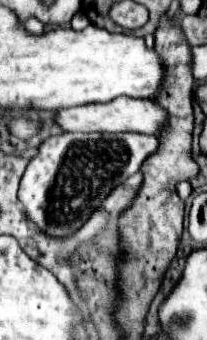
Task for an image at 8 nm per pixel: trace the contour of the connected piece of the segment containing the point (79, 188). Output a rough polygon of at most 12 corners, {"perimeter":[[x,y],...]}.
{"perimeter":[[62,133],[28,163],[18,199],[68,239],[158,151],[138,133]]}

